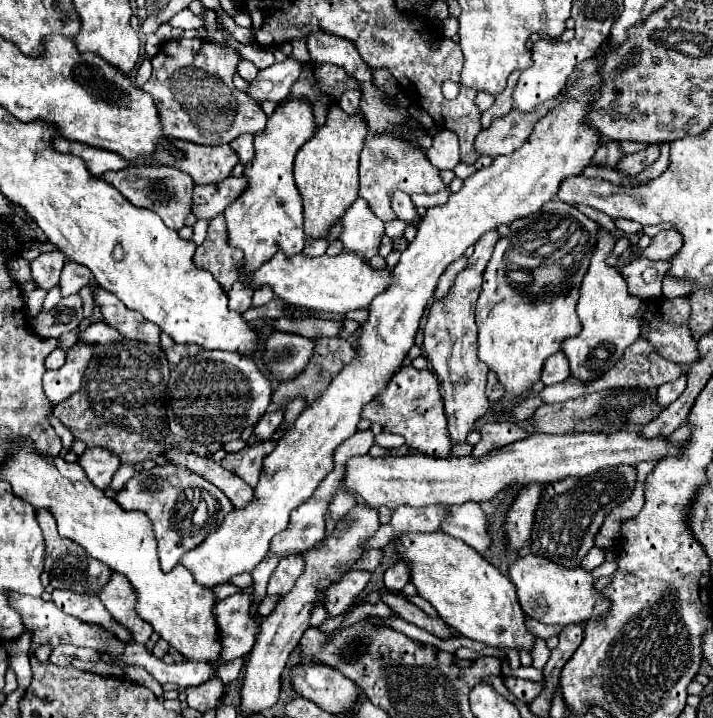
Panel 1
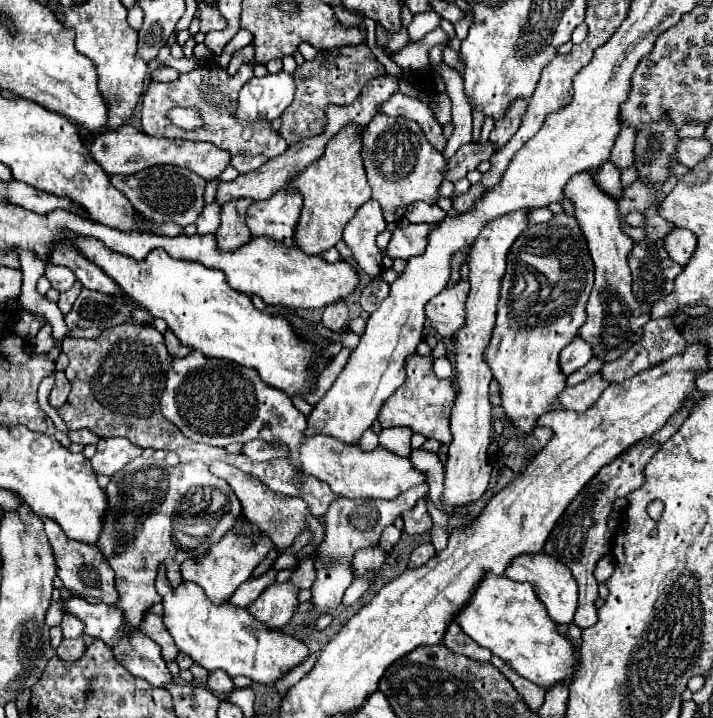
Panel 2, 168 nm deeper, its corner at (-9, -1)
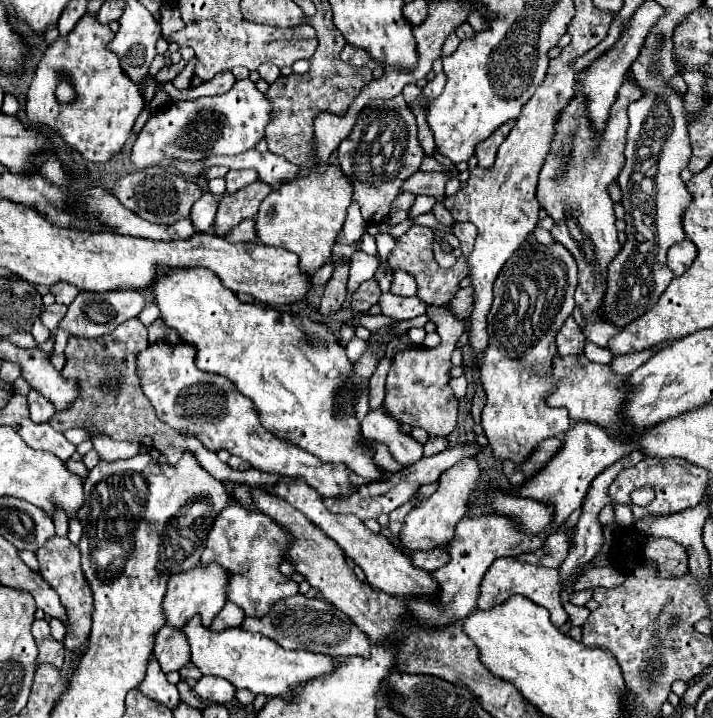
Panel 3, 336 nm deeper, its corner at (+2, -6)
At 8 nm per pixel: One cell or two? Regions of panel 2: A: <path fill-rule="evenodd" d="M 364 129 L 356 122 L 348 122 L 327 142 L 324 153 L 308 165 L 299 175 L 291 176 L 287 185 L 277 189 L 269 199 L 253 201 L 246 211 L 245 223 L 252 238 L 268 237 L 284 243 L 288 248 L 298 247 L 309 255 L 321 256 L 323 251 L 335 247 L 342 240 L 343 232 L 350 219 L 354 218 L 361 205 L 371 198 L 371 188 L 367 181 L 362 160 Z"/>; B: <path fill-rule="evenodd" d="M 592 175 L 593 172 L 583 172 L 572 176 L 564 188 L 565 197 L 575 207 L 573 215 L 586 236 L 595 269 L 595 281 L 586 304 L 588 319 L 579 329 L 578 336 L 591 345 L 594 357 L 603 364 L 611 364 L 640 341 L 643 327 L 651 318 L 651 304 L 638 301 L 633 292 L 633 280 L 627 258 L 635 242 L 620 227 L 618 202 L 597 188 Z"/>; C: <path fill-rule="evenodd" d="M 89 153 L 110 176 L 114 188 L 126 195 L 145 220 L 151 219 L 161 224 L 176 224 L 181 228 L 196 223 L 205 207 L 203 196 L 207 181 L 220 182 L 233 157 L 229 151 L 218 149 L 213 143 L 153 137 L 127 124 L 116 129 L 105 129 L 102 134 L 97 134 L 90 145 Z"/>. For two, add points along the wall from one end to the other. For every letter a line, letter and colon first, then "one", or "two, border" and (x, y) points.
A: two, border (295, 176), (291, 183), (302, 197), (301, 213), (293, 235), (297, 246)
B: one
C: two, border (110, 176), (117, 173), (130, 174), (145, 167), (169, 164), (190, 168), (206, 182)

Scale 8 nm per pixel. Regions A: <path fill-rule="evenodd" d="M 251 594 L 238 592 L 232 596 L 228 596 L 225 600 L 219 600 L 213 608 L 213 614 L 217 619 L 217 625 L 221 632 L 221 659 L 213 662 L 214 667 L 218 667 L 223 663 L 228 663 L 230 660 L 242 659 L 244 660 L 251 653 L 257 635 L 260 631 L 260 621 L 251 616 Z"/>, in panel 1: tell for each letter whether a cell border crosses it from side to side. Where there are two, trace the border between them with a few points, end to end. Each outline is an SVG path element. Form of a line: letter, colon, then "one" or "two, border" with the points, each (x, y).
A: one

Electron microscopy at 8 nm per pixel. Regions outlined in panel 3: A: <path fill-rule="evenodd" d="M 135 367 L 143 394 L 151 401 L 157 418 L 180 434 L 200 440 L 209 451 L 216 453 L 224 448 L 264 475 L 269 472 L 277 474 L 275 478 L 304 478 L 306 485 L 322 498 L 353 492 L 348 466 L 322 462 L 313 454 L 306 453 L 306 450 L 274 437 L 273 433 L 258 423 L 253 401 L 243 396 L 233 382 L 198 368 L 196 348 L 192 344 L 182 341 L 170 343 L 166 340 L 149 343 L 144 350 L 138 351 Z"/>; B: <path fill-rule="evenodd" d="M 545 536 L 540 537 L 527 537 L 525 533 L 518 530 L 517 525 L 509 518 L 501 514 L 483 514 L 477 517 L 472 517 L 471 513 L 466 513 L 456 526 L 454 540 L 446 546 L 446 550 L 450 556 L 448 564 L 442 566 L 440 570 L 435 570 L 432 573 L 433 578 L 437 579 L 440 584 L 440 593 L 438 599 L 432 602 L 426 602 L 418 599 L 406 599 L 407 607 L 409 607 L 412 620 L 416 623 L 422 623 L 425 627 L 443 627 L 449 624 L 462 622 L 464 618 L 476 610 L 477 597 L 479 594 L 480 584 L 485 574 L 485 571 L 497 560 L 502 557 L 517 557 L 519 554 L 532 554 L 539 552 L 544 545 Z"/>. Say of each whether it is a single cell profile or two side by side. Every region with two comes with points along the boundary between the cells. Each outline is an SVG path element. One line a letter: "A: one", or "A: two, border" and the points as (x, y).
A: one
B: one

